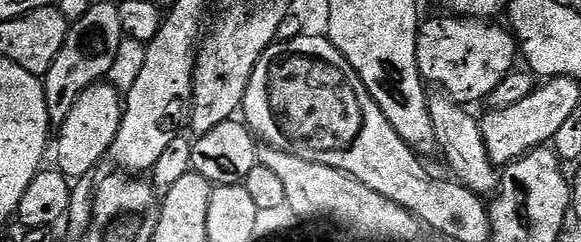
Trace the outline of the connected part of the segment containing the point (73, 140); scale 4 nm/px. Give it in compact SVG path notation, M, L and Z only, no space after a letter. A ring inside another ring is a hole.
M99 83L88 87L76 99L76 107L68 111L68 119L57 130L52 153L58 156L57 172L67 179L86 179L90 172L109 154L112 143L120 131L123 98L113 84ZM58 141L58 146L57 145Z

